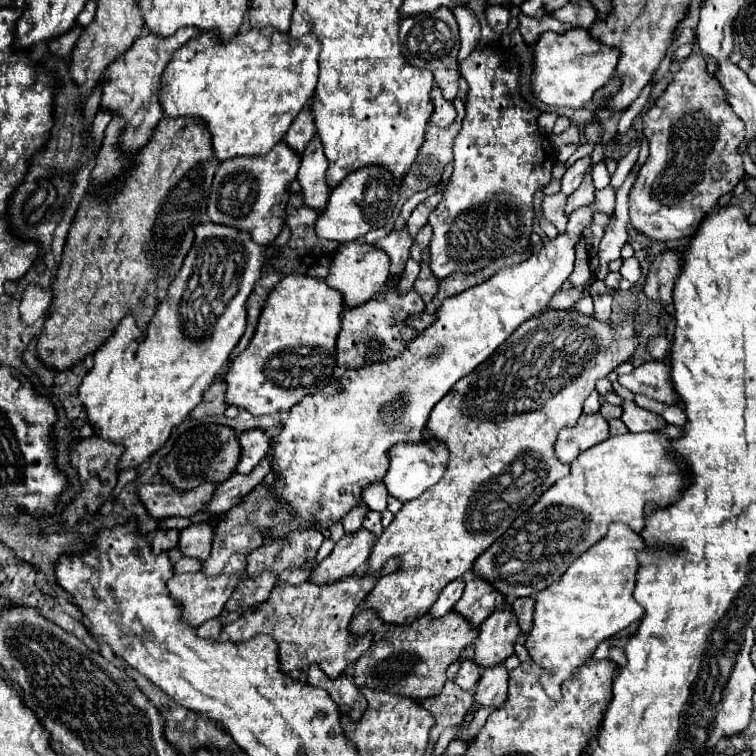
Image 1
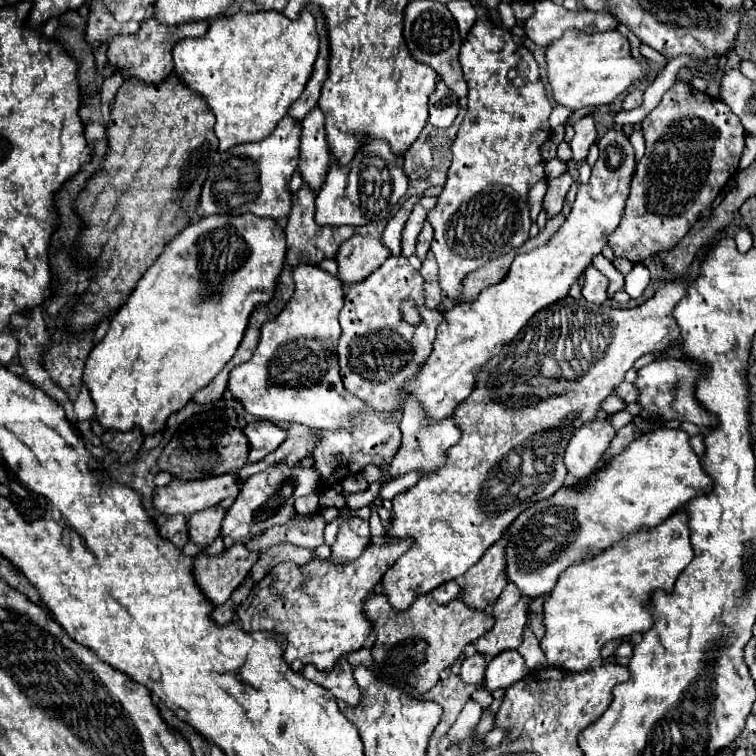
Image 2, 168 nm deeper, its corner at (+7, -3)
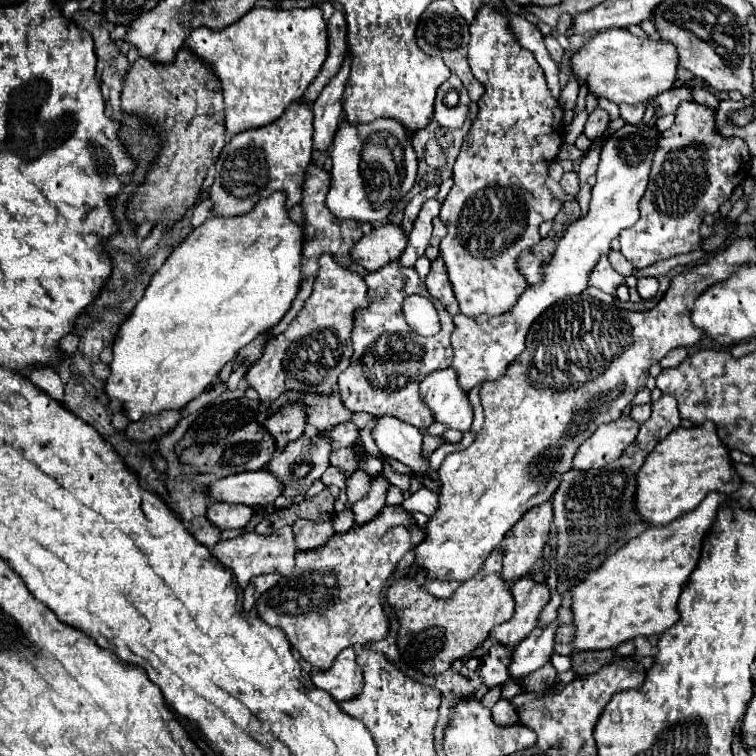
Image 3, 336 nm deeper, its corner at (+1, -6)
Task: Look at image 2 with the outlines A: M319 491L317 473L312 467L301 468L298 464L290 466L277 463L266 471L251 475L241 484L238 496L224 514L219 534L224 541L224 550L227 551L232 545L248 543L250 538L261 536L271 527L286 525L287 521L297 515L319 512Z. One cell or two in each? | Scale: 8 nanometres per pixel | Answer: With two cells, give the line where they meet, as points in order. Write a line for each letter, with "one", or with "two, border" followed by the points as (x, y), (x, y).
A: two, border (316, 494), (311, 492), (300, 496), (293, 503), (297, 514)

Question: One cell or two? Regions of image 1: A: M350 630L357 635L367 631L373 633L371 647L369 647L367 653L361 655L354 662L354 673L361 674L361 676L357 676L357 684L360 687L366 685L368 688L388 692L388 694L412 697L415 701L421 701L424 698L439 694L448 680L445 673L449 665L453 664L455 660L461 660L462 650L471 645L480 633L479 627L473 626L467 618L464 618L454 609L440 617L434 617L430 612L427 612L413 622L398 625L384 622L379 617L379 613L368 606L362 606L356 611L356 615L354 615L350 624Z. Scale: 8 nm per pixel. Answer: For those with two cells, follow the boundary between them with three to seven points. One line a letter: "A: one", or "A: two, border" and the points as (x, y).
A: one

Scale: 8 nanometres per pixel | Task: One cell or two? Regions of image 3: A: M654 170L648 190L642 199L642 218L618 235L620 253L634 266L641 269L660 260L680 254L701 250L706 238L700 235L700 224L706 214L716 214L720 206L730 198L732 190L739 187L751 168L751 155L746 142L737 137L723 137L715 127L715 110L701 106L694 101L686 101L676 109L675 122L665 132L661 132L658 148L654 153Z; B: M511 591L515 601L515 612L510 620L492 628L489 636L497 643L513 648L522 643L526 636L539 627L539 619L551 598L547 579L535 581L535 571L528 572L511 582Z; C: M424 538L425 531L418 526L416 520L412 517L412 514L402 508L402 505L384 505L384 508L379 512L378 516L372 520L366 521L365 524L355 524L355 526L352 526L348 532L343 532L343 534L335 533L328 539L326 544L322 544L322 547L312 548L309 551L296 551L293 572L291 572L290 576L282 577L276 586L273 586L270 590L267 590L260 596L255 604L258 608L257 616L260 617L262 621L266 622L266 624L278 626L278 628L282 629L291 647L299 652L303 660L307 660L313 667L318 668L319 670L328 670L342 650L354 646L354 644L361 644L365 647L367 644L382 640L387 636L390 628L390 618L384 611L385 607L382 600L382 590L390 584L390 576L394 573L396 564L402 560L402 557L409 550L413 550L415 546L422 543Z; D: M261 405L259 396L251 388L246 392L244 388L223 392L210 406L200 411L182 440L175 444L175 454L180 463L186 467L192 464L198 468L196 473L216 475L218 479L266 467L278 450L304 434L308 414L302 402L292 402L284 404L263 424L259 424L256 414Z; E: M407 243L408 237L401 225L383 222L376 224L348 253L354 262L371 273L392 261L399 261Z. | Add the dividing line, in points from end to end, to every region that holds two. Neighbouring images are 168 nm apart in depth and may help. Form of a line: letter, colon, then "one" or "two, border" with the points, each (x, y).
A: one
B: one
C: one
D: two, border (263, 424), (262, 426), (273, 438), (278, 449)
E: one

